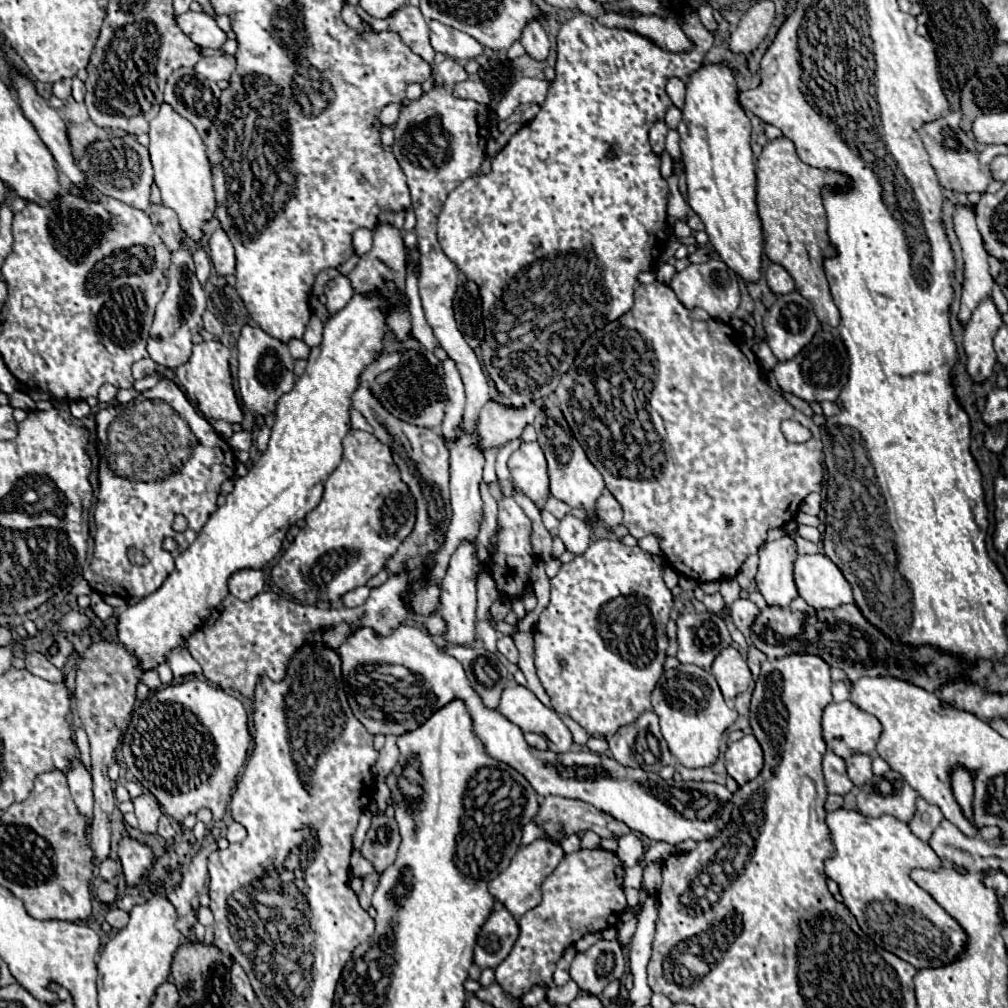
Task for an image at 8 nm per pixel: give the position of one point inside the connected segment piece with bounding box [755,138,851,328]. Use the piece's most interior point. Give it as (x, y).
(789, 199)

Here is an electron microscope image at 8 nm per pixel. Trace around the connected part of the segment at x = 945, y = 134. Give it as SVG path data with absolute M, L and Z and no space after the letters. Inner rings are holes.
M961 112L945 114L943 118L937 118L935 122L927 122L927 126L921 126L919 136L925 144L925 150L929 152L931 166L933 166L937 180L943 188L953 190L953 192L963 192L963 194L985 192L989 182L993 182L991 170L989 170L989 166L979 164L975 140L959 128L959 120L961 120Z

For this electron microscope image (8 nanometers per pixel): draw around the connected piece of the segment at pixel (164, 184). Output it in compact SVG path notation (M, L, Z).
M163 104L159 114L149 124L149 154L155 168L155 182L161 190L163 204L175 210L181 228L187 232L191 240L199 240L203 236L201 226L205 220L213 218L217 208L213 194L213 178L211 178L211 162L205 154L205 144L187 118L175 114L171 104Z

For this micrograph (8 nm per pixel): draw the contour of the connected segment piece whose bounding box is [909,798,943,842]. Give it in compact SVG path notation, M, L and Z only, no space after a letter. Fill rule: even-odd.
M917 798L917 812L915 812L915 818L909 822L909 828L917 838L927 842L941 820L943 820L943 814L937 806L925 802L923 798Z

